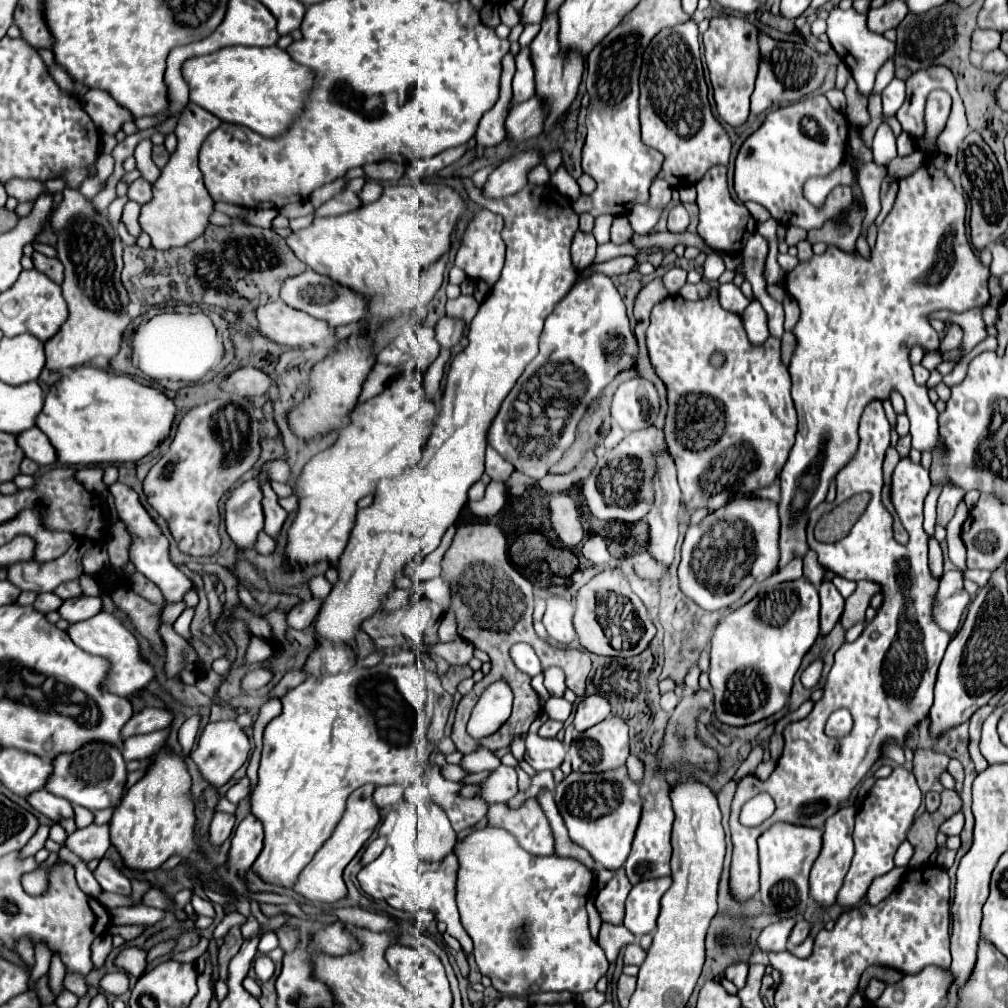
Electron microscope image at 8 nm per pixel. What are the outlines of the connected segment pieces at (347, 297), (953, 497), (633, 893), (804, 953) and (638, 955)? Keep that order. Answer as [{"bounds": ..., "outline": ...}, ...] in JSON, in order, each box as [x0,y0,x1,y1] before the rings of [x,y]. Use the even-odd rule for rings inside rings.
[{"bounds":[280,270,366,326],"outline":[[[306,270],[298,276],[292,276],[290,280],[284,280],[280,300],[294,310],[302,310],[306,314],[312,314],[318,320],[326,320],[330,326],[352,324],[352,322],[362,320],[366,314],[366,300],[362,294],[358,294],[322,274],[316,274],[314,270]]]},{"bounds":[936,486,964,526],"outline":[[[944,486],[942,492],[940,492],[940,498],[938,498],[938,518],[936,518],[936,524],[938,526],[946,526],[952,516],[954,516],[954,510],[958,506],[958,502],[964,498],[964,490],[962,488],[956,488],[956,486]]]},{"bounds":[624,878,672,934],"outline":[[[654,878],[644,880],[632,886],[628,898],[626,898],[626,914],[624,914],[624,926],[634,934],[650,934],[654,932],[654,922],[660,912],[660,898],[670,888],[672,878]]]},{"bounds":[790,938,814,958],"outline":[[[806,938],[800,946],[792,946],[790,952],[792,952],[794,956],[798,956],[798,958],[808,958],[808,956],[812,954],[812,944],[814,944],[814,940],[812,940],[812,938]]]},{"bounds":[624,944,646,964],"outline":[[[628,944],[626,952],[624,952],[624,964],[642,964],[646,958],[646,952],[640,948],[640,944]]]}]

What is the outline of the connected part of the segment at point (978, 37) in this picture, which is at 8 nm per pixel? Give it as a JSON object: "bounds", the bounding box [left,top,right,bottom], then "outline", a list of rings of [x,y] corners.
{"bounds":[972,28,1000,52],"outline":[[[976,28],[972,32],[972,50],[978,52],[990,52],[1000,46],[1000,34],[996,30],[982,30]]]}

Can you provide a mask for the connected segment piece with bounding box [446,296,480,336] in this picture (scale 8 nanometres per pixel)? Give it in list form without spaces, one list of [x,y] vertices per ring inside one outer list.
[[[458,296],[456,300],[448,300],[446,302],[446,316],[448,318],[458,318],[466,324],[466,332],[468,334],[468,326],[472,322],[472,316],[478,312],[478,300],[474,296]]]

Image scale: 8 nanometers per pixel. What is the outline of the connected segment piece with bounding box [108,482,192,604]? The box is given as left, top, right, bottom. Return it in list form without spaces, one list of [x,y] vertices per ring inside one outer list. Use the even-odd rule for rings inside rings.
[[[114,482],[108,490],[114,496],[114,500],[118,500],[118,516],[128,524],[128,530],[134,536],[134,542],[130,546],[130,558],[132,558],[136,570],[142,572],[148,580],[152,580],[160,588],[162,596],[166,596],[166,604],[182,602],[184,594],[192,588],[192,582],[170,560],[170,542],[168,542],[168,538],[162,534],[160,526],[152,520],[152,516],[140,504],[138,494],[130,486],[126,486],[122,482]]]

